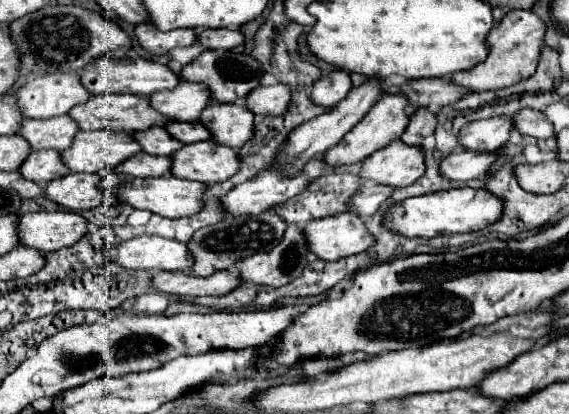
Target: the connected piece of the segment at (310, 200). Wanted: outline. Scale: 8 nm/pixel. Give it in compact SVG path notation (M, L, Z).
M334 172L334 174L324 174L318 180L314 180L310 184L310 188L306 188L306 192L290 198L284 204L278 204L274 210L278 212L278 216L282 216L286 222L294 222L294 224L302 224L306 226L306 222L316 220L316 218L326 218L326 216L334 216L340 212L350 210L350 200L352 196L362 188L362 178L358 174L348 174L348 172Z

